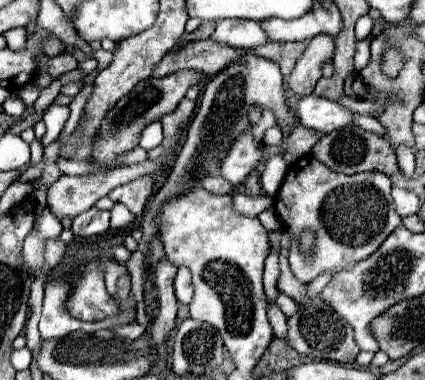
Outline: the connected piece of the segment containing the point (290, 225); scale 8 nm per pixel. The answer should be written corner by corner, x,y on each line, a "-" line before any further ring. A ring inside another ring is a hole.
303,156
289,166
287,178
277,192
273,206
283,226
291,232
291,252
289,252
291,270
297,276
297,280
301,280
303,284
309,284
323,272
339,272
339,270
353,268
357,262
369,258
385,242
385,238
395,228
401,226
401,216
395,214
395,206
391,198
391,178
387,174
361,172
361,174
347,176
347,174
329,170
325,164
317,162
313,156
-
305,228
311,228
317,232
317,250
309,260
299,252
299,242
297,242

